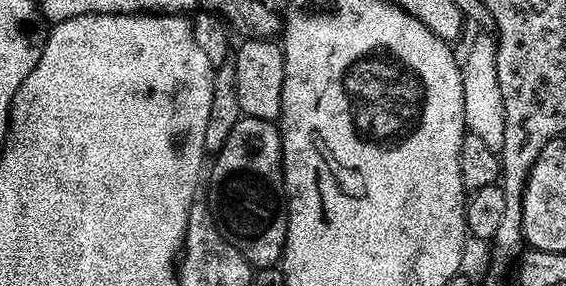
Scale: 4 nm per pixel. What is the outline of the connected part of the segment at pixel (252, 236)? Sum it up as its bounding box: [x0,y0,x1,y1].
[206,115,287,269]

